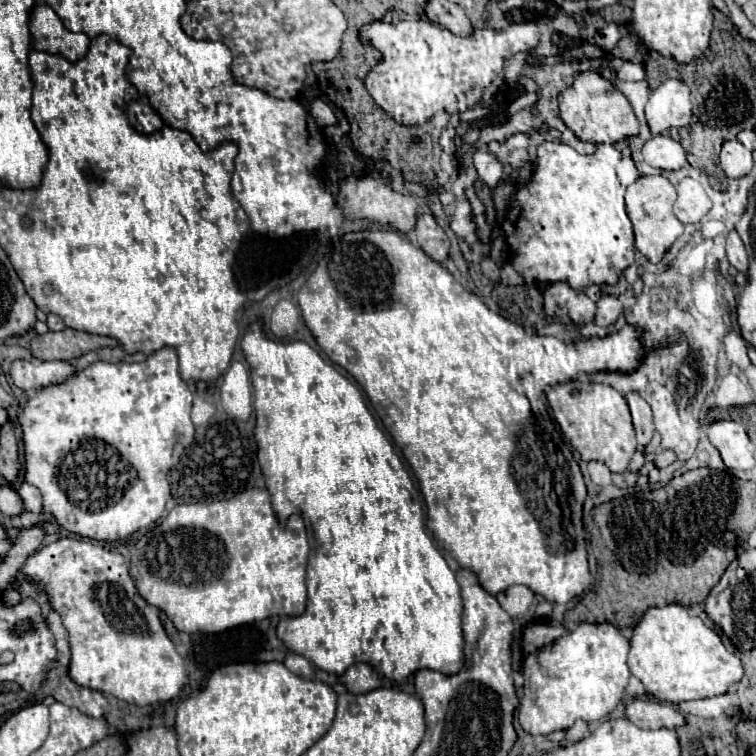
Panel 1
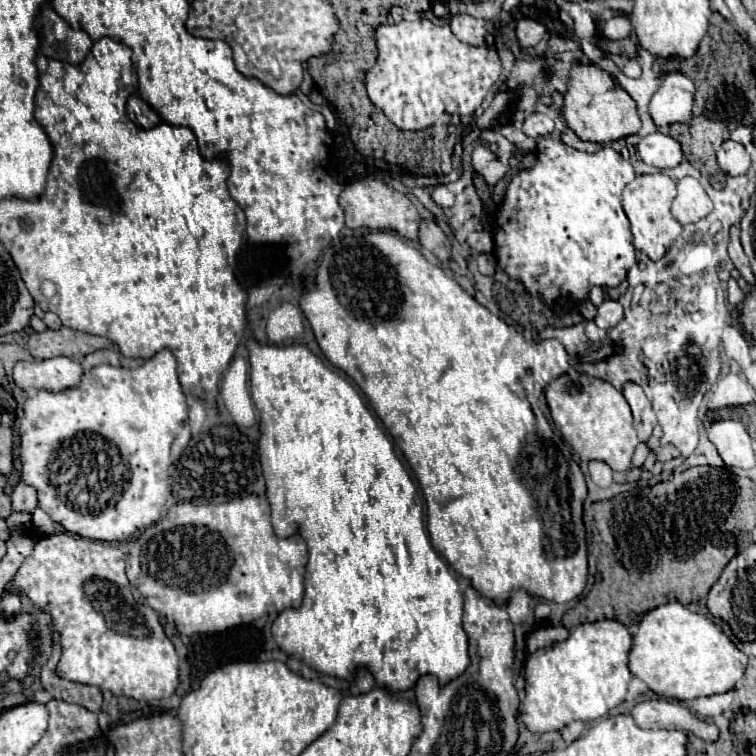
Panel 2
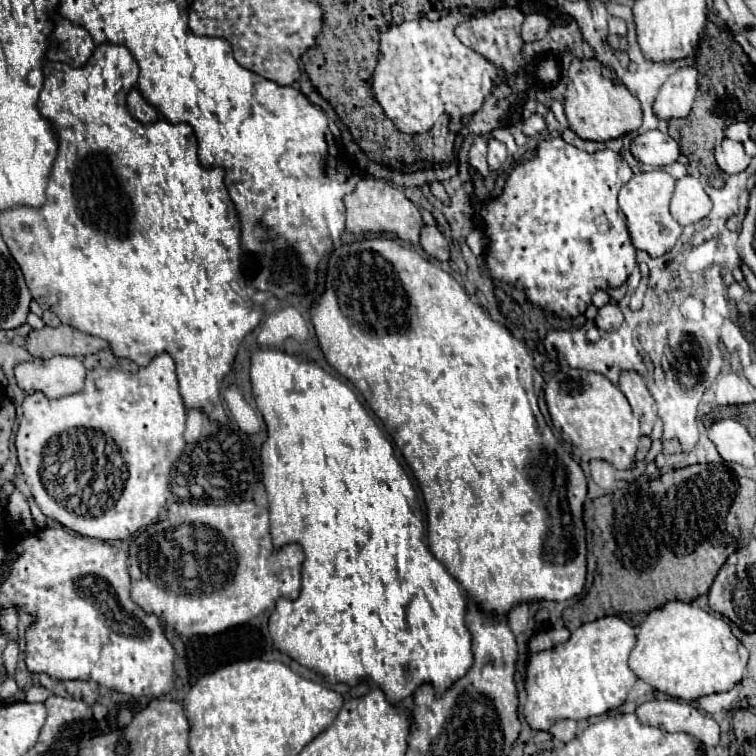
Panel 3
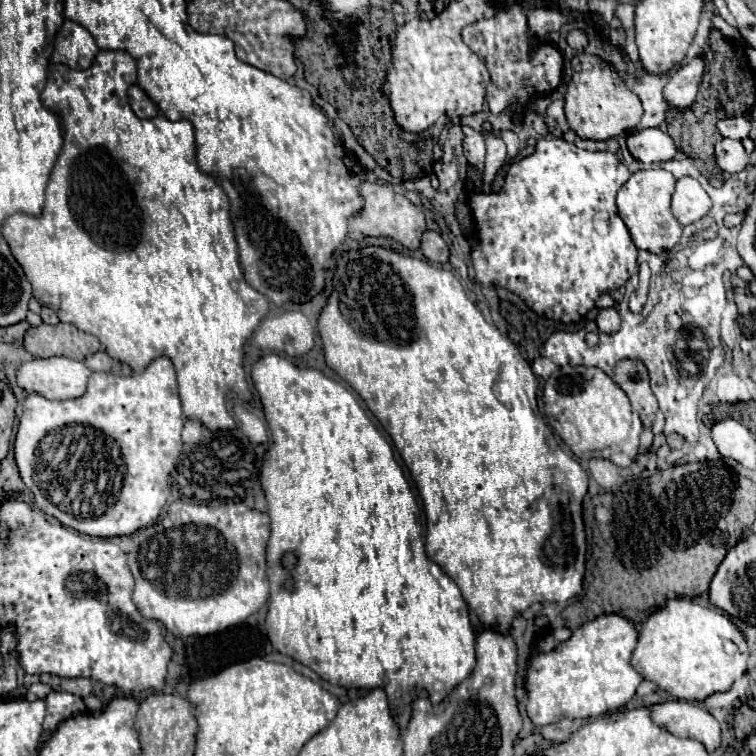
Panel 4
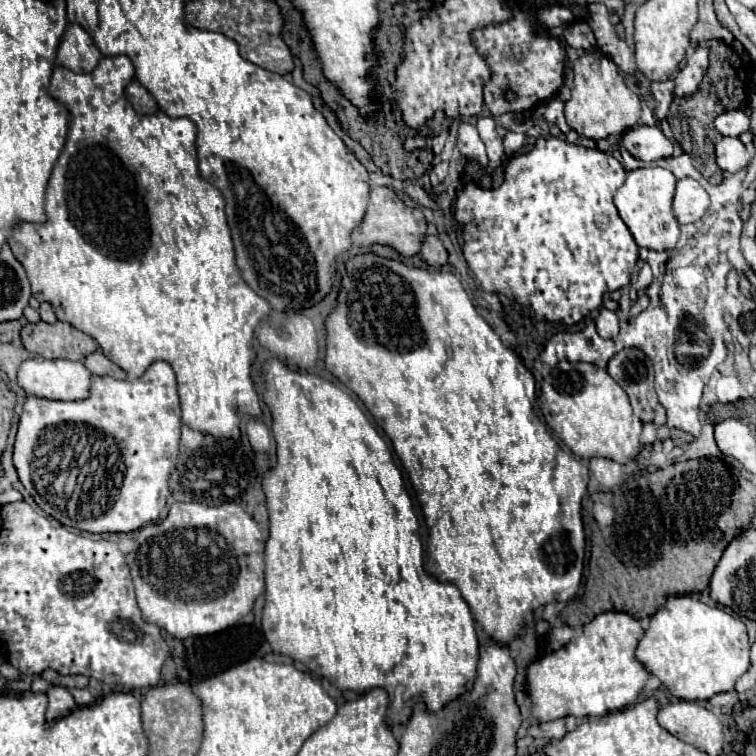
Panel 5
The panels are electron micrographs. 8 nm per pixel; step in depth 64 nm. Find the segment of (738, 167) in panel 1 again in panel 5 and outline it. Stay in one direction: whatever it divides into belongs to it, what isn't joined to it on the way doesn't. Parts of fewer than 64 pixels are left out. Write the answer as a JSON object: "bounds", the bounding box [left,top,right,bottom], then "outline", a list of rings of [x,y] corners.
{"bounds":[716,136,750,172],"outline":[[[726,136],[716,144],[716,162],[726,172],[738,172],[748,166],[750,154],[740,138]]]}

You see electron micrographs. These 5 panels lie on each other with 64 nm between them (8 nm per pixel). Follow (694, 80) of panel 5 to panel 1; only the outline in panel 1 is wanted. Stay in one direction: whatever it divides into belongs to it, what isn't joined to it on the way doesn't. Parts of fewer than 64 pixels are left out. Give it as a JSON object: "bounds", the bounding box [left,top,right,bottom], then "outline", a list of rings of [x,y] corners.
{"bounds":[646,78,690,134],"outline":[[[676,78],[660,84],[646,104],[646,120],[652,134],[660,134],[674,126],[688,126],[690,116],[690,90],[682,80]]]}

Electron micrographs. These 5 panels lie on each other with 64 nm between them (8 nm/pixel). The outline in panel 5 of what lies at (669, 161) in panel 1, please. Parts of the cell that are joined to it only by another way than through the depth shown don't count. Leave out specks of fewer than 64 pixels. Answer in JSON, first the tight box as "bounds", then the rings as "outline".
{"bounds":[622,126,672,162],"outline":[[[634,126],[622,134],[622,146],[638,160],[654,162],[672,156],[672,142],[658,126]]]}

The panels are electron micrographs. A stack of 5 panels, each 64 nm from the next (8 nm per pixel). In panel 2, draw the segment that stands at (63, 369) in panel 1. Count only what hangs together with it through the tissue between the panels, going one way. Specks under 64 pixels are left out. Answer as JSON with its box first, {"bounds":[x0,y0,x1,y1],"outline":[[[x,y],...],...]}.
{"bounds":[14,356,82,392],"outline":[[[56,356],[50,360],[34,360],[34,362],[18,362],[14,366],[14,382],[22,390],[48,390],[60,392],[70,390],[80,384],[82,364],[74,358]]]}

